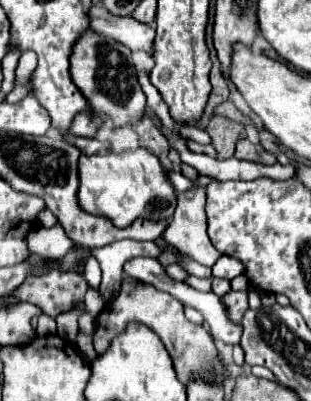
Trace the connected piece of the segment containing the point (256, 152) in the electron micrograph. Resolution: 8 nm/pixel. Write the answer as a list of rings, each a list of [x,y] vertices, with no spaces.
[[[244,138],[244,140],[240,140],[240,142],[238,142],[234,158],[262,164],[262,152],[264,152],[264,148],[262,148],[260,144],[252,144],[248,138]]]

